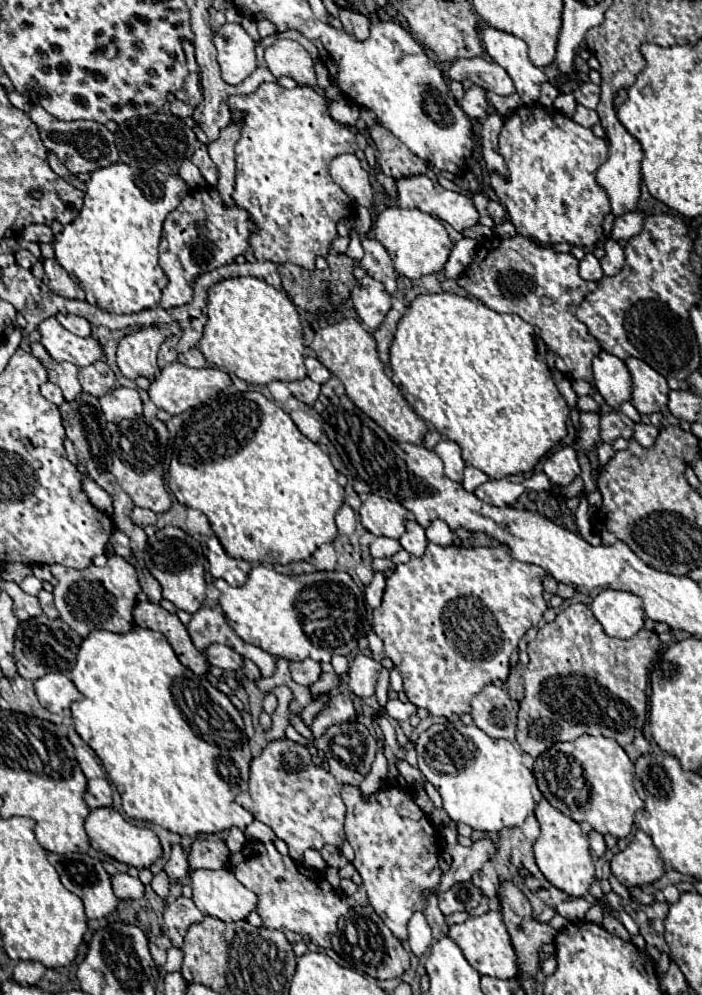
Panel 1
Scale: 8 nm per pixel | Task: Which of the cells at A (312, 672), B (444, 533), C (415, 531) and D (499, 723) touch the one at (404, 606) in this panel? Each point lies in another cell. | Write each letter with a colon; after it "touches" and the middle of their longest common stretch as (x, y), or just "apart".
A: apart
B: touches (439, 544)
C: touches (424, 551)
D: touches (476, 695)

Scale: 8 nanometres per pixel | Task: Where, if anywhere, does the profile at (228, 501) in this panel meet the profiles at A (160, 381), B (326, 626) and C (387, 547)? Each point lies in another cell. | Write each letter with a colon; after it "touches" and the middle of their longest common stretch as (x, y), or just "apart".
A: touches (202, 403)
B: touches (263, 564)
C: apart

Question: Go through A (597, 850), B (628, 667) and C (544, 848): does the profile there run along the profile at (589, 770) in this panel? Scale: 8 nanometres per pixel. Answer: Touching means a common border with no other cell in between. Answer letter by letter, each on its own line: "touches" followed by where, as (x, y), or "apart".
A: touches (598, 831)
B: touches (581, 736)
C: touches (560, 810)

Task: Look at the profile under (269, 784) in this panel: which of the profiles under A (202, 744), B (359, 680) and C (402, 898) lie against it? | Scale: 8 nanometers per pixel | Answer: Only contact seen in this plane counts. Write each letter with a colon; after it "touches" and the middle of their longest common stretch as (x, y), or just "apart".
A: touches (244, 791)
B: apart
C: touches (345, 812)

